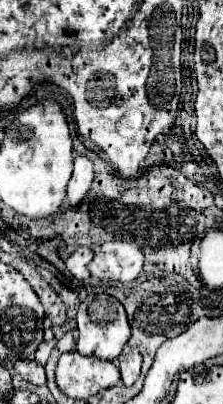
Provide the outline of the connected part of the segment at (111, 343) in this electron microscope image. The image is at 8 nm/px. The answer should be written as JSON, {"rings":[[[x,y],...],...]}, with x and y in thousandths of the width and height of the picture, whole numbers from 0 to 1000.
{"rings":[[[417,728],[390,733],[345,767],[345,871],[372,881],[435,881],[462,891],[516,891],[534,871],[561,861],[587,812],[561,782],[561,762],[480,728]]]}

